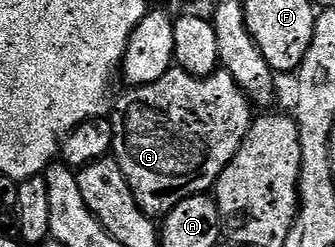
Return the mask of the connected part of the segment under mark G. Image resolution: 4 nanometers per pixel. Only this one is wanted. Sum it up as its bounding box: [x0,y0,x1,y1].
[111,67,254,219]

